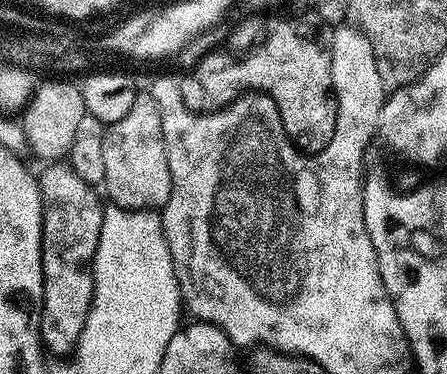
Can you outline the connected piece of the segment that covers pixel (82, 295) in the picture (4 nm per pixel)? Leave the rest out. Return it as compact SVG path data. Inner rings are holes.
M48 164L44 170L44 175L39 175L40 195L42 196L42 204L44 205L44 215L42 216L42 244L40 251L42 252L42 272L44 273L44 311L40 313L40 341L45 347L48 346L56 353L56 356L68 356L76 349L76 341L82 336L82 328L86 324L86 316L90 312L90 304L92 303L92 293L94 292L94 284L92 283L92 257L96 254L98 248L98 236L102 232L102 220L104 219L105 203L100 202L100 198L96 195L97 191L90 184L86 184L86 180L82 180L82 176L78 176L78 172L74 172L72 167L67 164Z

